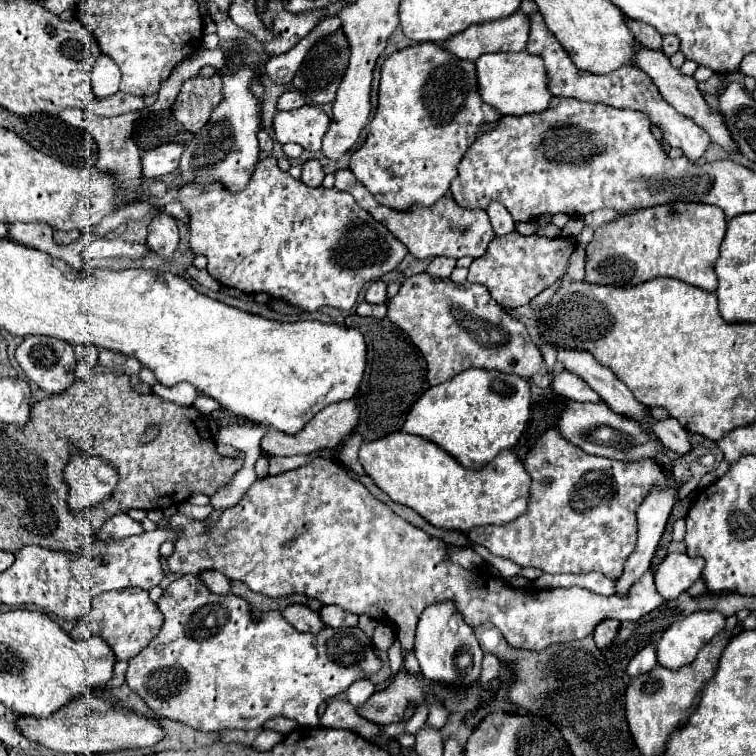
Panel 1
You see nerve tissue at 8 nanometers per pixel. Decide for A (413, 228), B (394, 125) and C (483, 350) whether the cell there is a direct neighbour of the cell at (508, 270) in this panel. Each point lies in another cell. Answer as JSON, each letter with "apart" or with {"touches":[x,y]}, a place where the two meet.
{"A":{"touches":[485,249]},"B":"apart","C":{"touches":[488,293]}}

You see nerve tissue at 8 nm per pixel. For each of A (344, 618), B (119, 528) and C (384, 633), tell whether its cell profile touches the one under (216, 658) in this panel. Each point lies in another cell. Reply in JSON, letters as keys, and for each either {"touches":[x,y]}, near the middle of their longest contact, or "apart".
{"A":{"touches":[340,626]},"B":"apart","C":{"touches":[373,643]}}

